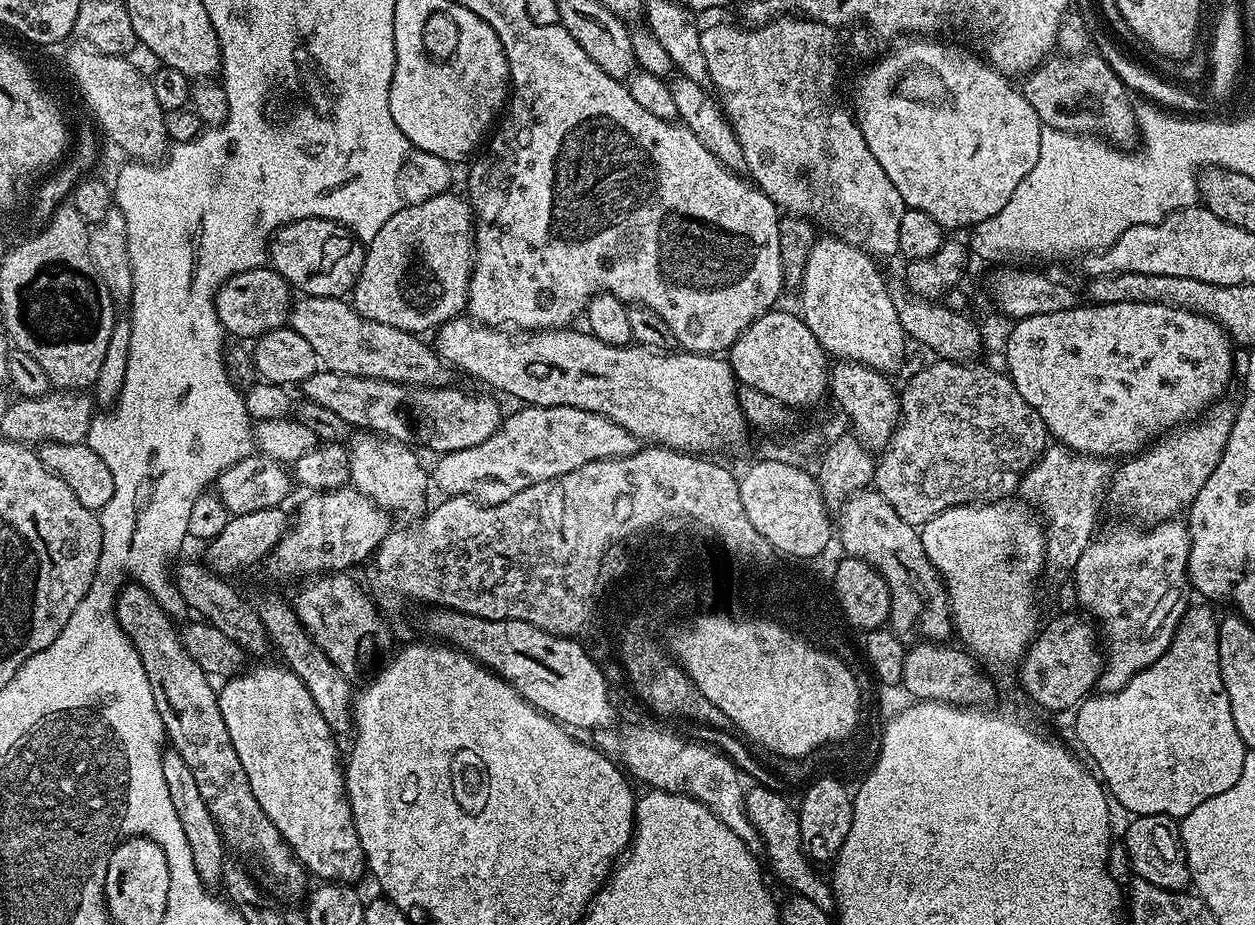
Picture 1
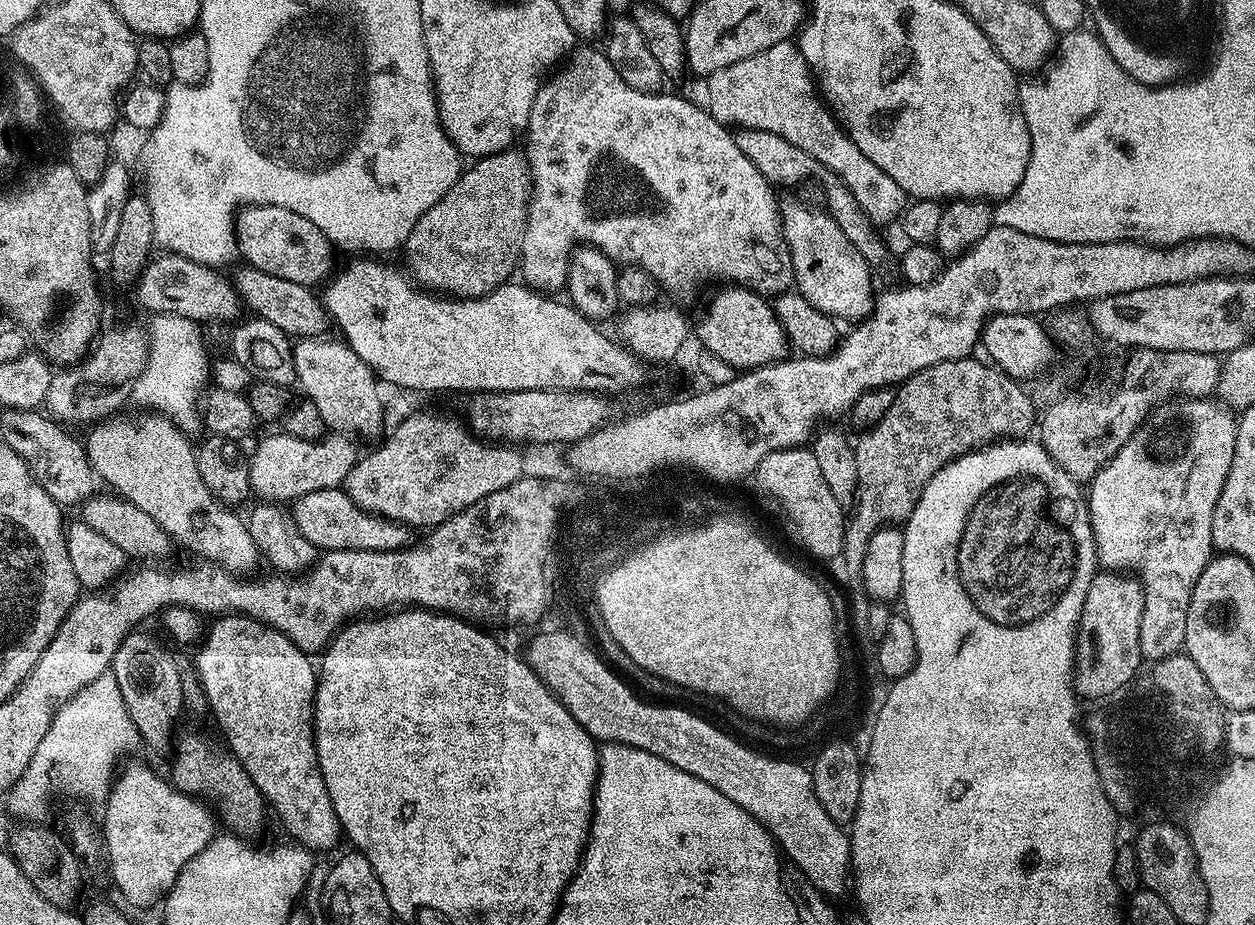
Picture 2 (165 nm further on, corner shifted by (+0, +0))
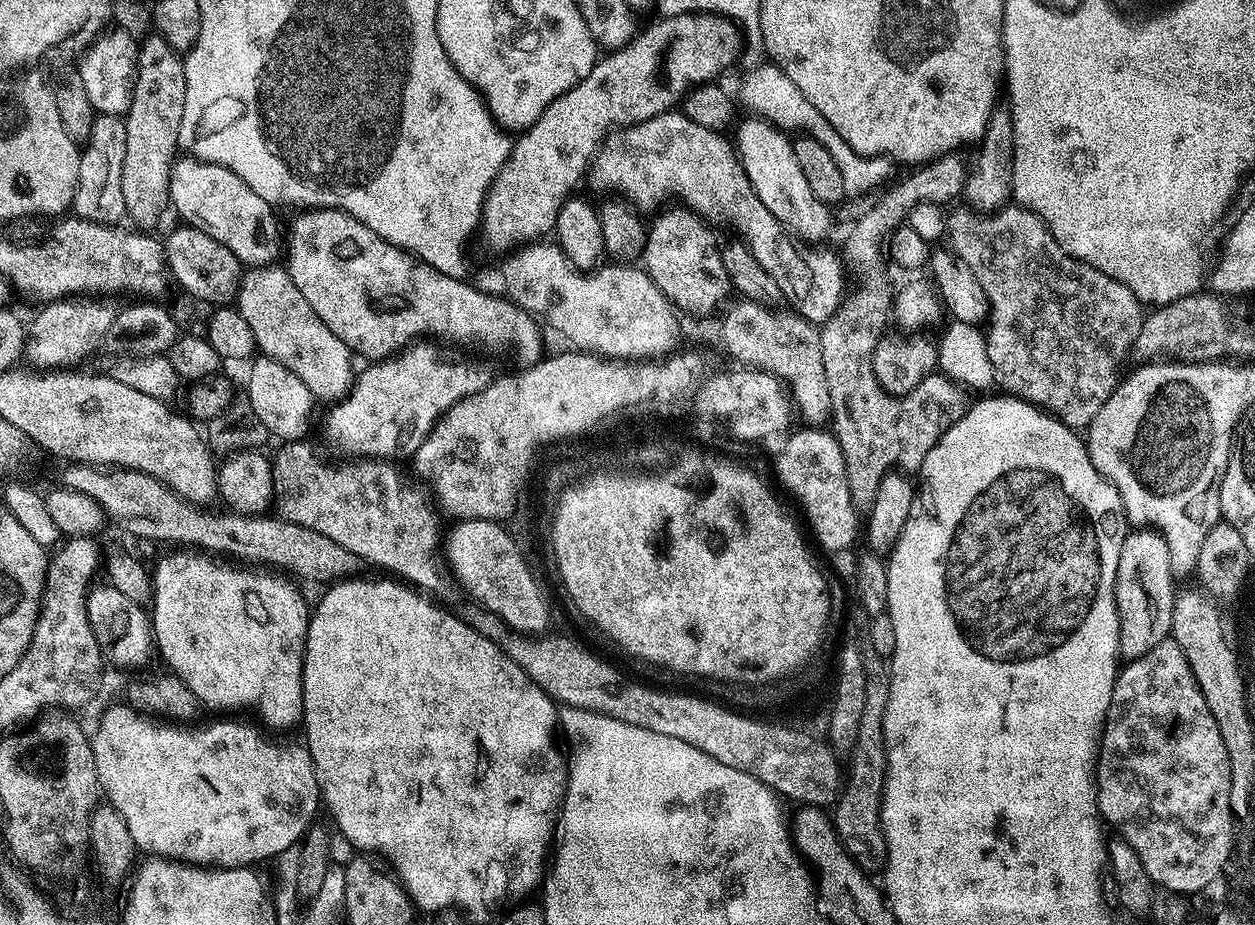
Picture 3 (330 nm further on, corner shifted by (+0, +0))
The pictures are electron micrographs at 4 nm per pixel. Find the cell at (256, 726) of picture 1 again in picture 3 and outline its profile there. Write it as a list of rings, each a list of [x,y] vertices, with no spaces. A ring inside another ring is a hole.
[[[172,550],[176,552],[172,552],[169,554],[169,556],[164,556],[161,558],[160,561],[156,564],[156,570],[154,568],[154,571],[151,573],[152,578],[152,600],[150,603],[150,619],[152,621],[152,634],[154,637],[154,648],[155,651],[158,653],[158,656],[161,656],[162,659],[165,660],[166,663],[168,663],[167,671],[171,673],[171,675],[177,676],[178,678],[182,678],[182,682],[186,682],[186,686],[190,686],[190,690],[194,690],[194,694],[200,699],[201,705],[205,709],[208,708],[217,708],[217,713],[220,714],[240,714],[240,711],[243,710],[243,708],[253,708],[254,711],[257,712],[258,715],[260,715],[259,723],[263,725],[265,729],[268,728],[292,728],[301,723],[304,719],[304,643],[306,642],[306,634],[308,633],[308,622],[310,619],[310,604],[307,604],[306,601],[304,601],[304,596],[302,593],[299,592],[298,589],[295,588],[294,585],[291,584],[293,581],[289,579],[287,575],[284,574],[277,574],[275,571],[272,570],[258,570],[262,572],[251,572],[251,567],[248,566],[238,566],[242,568],[235,568],[232,564],[219,564],[219,559],[213,558],[211,555],[208,554],[198,554],[202,556],[187,556],[187,551],[184,550]]]

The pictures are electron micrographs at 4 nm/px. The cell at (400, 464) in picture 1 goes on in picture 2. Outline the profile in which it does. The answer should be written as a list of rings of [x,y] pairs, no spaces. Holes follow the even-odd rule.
[[[319,334],[297,339],[293,343],[295,383],[304,391],[306,399],[318,406],[318,414],[322,414],[325,425],[332,432],[351,434],[356,438],[379,437],[380,427],[384,424],[384,404],[376,389],[378,381],[375,374],[343,339],[323,339],[326,338]]]

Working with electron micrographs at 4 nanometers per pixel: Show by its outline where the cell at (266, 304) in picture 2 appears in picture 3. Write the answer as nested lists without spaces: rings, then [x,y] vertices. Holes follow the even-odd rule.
[[[179,225],[165,238],[162,251],[165,265],[173,278],[183,287],[187,295],[205,299],[214,306],[231,305],[239,295],[242,279],[242,265],[232,250],[229,250],[217,239],[210,237],[200,228],[192,225]]]

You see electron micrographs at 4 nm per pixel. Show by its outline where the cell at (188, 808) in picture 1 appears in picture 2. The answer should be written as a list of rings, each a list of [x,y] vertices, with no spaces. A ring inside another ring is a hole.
[[[140,631],[129,632],[121,641],[112,659],[110,674],[118,682],[118,690],[122,690],[122,702],[126,702],[126,710],[130,710],[141,741],[156,752],[167,753],[173,747],[174,733],[181,723],[180,712],[185,711],[182,670],[154,637]]]

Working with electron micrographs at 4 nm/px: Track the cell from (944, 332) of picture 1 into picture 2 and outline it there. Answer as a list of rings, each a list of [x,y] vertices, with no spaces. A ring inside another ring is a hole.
[[[742,128],[735,133],[738,142],[738,150],[742,150],[742,154],[746,154],[746,158],[750,158],[750,162],[754,162],[754,166],[758,169],[758,174],[762,174],[762,178],[766,178],[769,184],[779,186],[779,184],[793,184],[799,186],[808,180],[815,180],[824,188],[823,207],[829,216],[834,218],[834,222],[838,222],[838,226],[842,226],[842,234],[846,234],[846,238],[850,238],[850,242],[860,251],[862,258],[866,258],[866,262],[870,266],[877,266],[888,256],[888,248],[884,245],[884,240],[879,236],[877,225],[872,223],[872,219],[868,217],[862,210],[862,206],[858,206],[858,200],[850,194],[850,190],[840,177],[834,175],[828,167],[822,162],[818,162],[818,158],[814,158],[810,154],[806,154],[806,150],[798,150],[798,146],[794,146],[794,142],[786,142],[786,138],[778,138],[778,134],[770,134],[770,130],[754,130],[753,128]]]

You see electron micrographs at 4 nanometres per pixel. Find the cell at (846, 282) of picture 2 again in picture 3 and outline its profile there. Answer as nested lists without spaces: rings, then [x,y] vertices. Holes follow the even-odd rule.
[[[759,118],[741,119],[735,129],[734,147],[736,155],[740,157],[740,165],[746,170],[746,178],[750,178],[750,186],[754,186],[754,194],[778,218],[785,229],[793,237],[801,236],[804,240],[824,240],[832,228],[832,216],[829,205],[824,204],[810,191],[806,177],[794,159],[792,140],[789,133],[775,128],[769,120]]]

